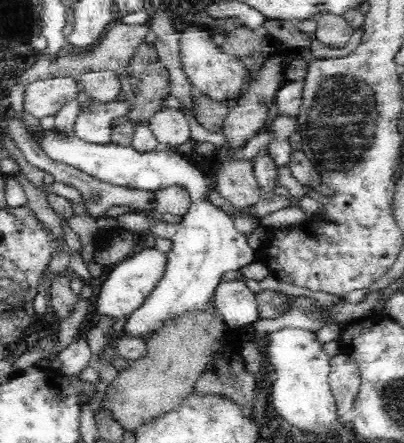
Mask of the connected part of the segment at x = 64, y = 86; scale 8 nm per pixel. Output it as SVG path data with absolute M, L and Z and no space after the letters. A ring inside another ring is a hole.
M54 76L27 84L23 96L24 112L38 119L55 116L64 103L80 98L77 81L78 78Z

